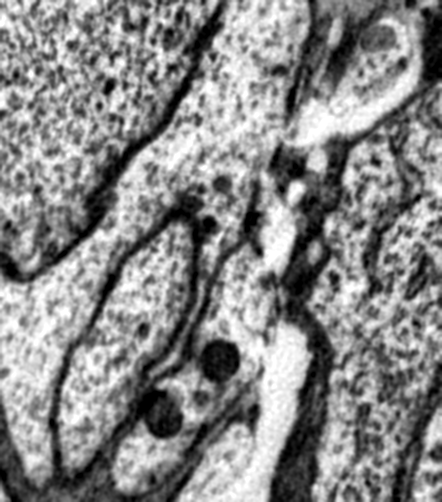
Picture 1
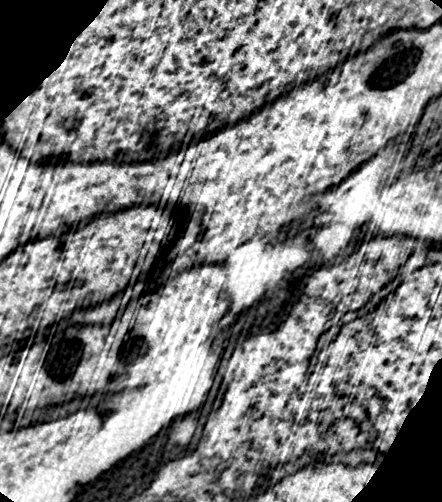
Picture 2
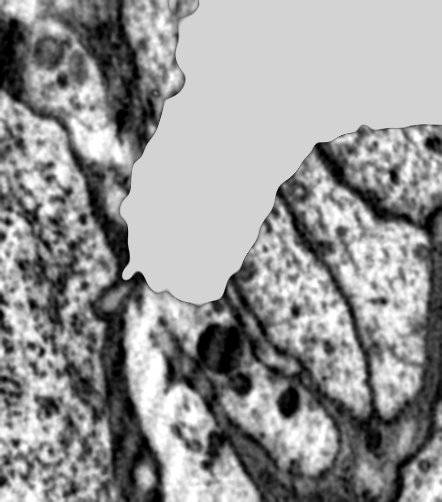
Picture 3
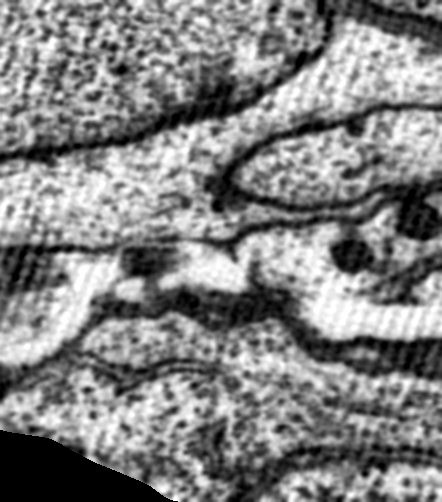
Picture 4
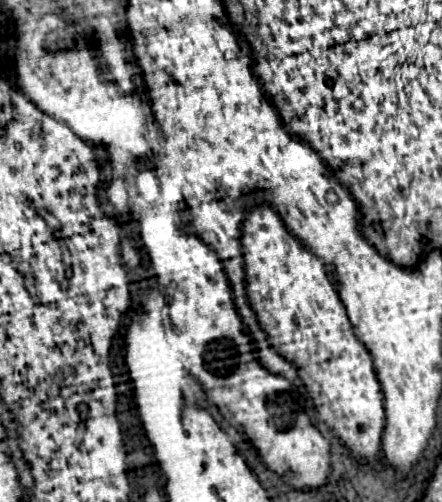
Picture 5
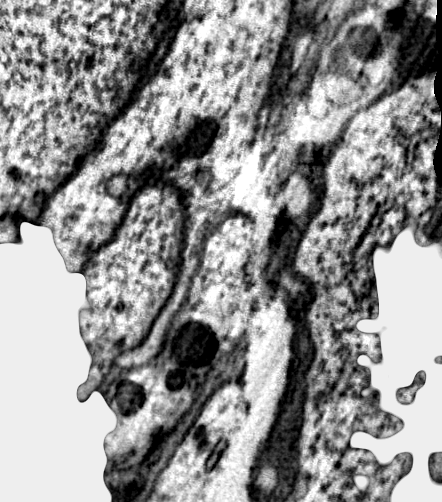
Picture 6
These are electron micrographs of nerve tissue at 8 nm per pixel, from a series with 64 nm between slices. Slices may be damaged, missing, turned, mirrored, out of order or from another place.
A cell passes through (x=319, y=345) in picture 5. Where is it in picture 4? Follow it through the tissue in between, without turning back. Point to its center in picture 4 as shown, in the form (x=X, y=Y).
(x=396, y=147)

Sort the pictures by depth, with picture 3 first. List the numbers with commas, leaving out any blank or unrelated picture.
3, 6, 5, 1, 4, 2

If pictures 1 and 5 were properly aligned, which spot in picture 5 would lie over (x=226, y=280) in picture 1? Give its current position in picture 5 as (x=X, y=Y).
(x=215, y=280)

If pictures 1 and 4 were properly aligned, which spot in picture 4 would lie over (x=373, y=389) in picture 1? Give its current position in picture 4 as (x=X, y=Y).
(x=331, y=410)

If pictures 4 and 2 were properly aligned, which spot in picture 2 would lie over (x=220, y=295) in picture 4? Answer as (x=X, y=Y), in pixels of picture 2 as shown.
(x=267, y=296)

